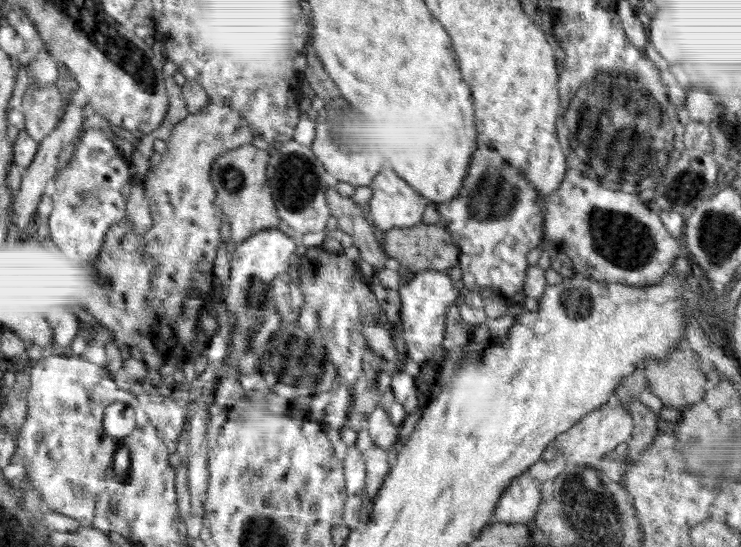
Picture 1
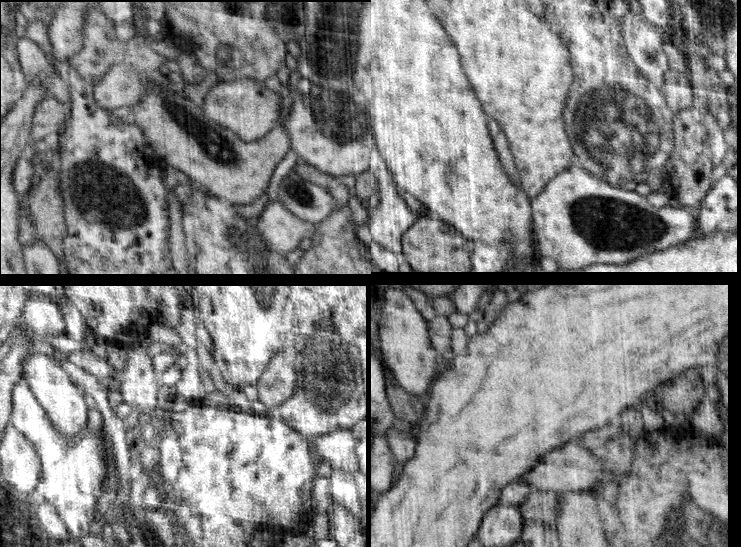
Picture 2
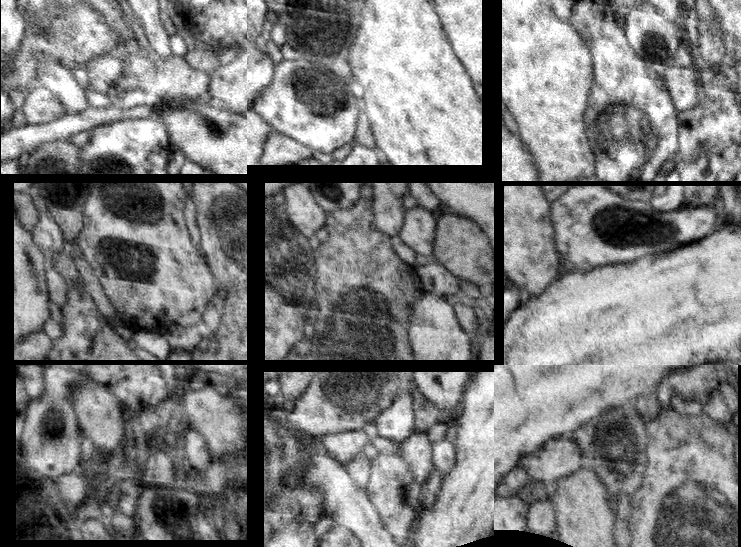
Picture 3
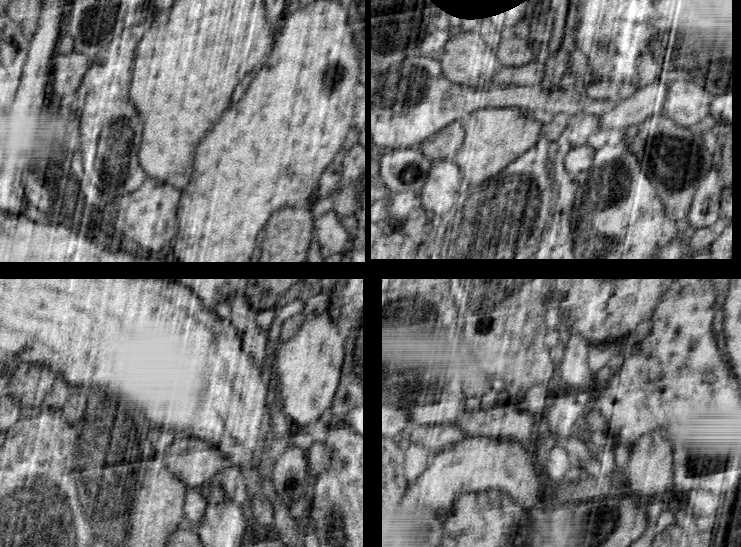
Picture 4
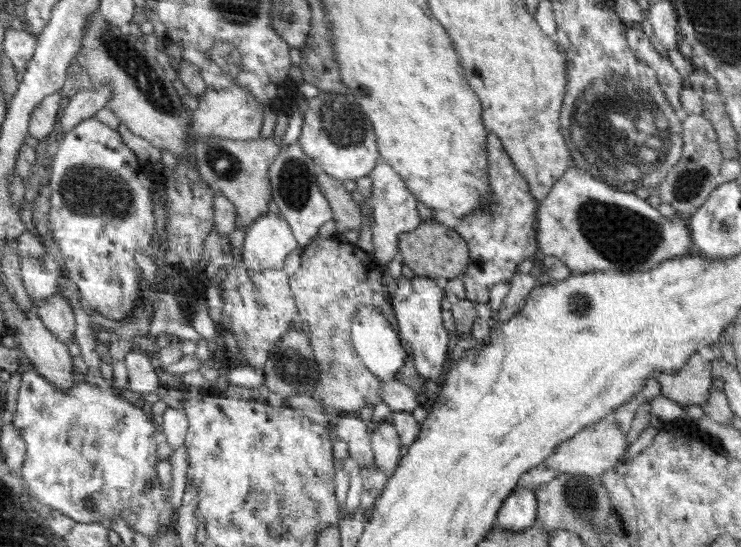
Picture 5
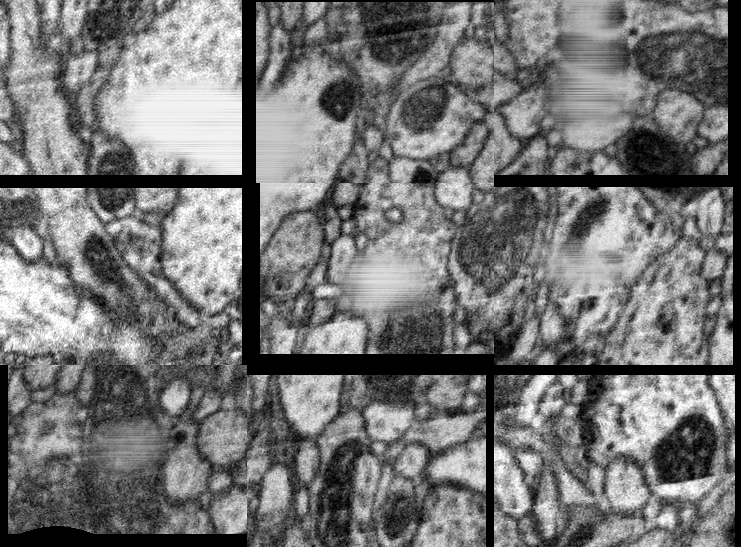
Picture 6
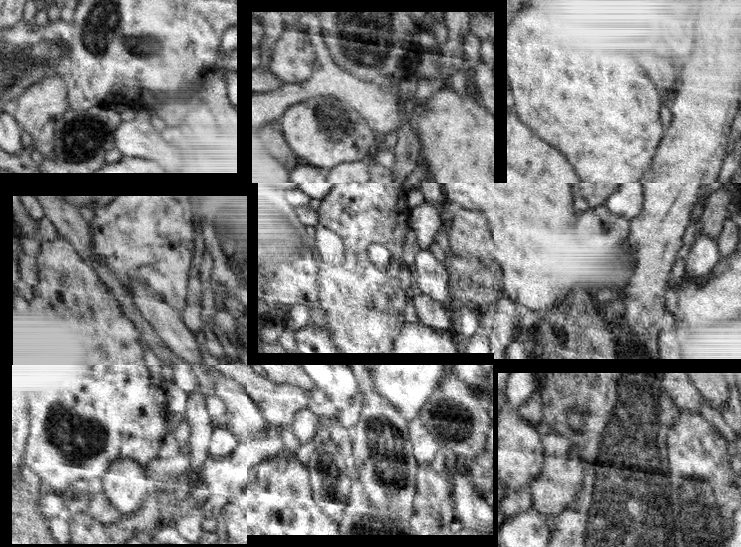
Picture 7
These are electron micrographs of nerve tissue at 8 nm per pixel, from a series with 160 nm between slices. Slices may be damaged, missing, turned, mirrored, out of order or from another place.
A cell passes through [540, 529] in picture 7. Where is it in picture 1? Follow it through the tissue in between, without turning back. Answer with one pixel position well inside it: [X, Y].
[519, 505]

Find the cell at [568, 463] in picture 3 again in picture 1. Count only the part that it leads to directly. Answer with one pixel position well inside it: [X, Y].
[591, 438]

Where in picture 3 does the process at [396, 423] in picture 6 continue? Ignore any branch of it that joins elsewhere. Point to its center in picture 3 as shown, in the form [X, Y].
[397, 424]

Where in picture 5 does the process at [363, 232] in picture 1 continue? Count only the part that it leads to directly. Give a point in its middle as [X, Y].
[348, 215]

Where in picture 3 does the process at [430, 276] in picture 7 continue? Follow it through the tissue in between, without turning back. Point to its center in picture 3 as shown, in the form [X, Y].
[418, 231]

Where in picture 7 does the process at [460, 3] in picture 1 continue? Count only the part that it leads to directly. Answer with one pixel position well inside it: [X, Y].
[573, 86]

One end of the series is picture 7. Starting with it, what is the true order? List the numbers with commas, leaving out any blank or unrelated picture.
7, 6, 4, 3, 2, 5, 1

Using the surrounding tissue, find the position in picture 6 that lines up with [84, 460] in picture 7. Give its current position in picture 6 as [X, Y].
[661, 474]

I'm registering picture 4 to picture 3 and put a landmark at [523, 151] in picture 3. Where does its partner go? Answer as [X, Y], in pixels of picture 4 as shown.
[218, 141]

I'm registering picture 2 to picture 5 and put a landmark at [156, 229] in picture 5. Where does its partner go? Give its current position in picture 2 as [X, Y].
[157, 231]

